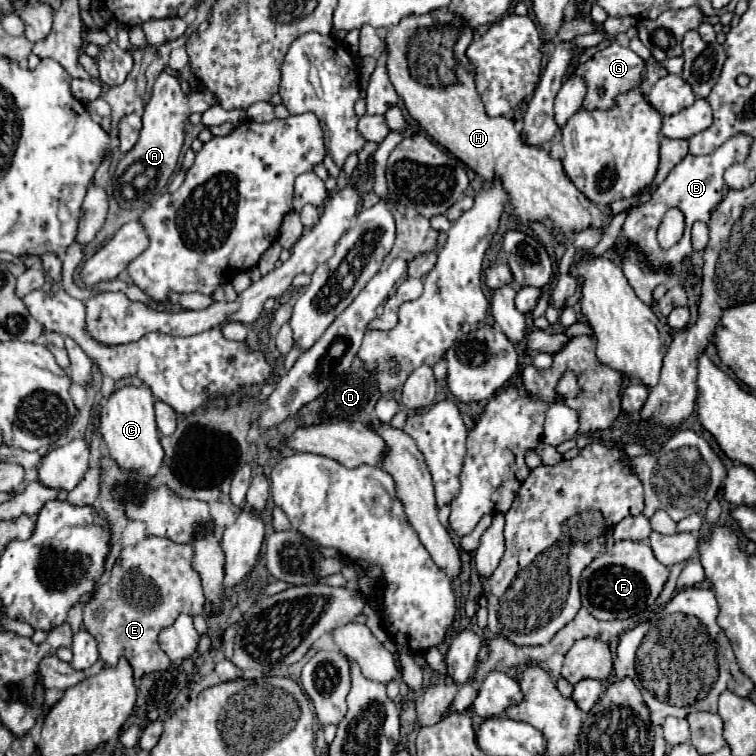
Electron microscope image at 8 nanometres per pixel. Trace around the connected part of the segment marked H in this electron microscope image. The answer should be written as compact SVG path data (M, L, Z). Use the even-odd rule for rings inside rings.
M438 9L431 14L423 16L407 16L401 20L401 24L393 26L383 42L389 48L389 58L387 58L387 70L389 78L405 102L407 112L419 122L419 126L441 146L445 146L451 154L455 154L459 160L463 160L469 168L473 168L481 178L489 180L493 172L501 172L505 190L509 192L509 202L515 210L515 216L521 222L527 220L543 220L551 218L553 230L555 230L555 240L561 244L565 232L573 230L585 230L589 226L605 228L609 224L609 218L603 210L599 210L595 204L591 204L577 188L575 184L565 178L563 166L559 160L553 160L543 148L533 148L523 142L521 132L515 128L515 122L511 118L499 116L499 118L489 118L483 110L481 98L477 96L475 84L473 84L473 68L469 68L469 60L465 54L466 48L473 42L474 30L461 28L463 32L455 46L455 76L457 82L445 88L433 88L433 86L423 86L419 84L409 70L409 60L407 60L407 46L419 28L435 30L437 23L440 25L456 24L457 14L448 9Z

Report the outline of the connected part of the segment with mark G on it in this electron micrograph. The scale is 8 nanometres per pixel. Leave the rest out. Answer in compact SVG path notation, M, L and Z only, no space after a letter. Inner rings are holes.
M617 42L609 44L607 48L599 50L597 54L593 54L587 62L579 64L577 66L577 74L585 78L587 82L587 96L585 96L585 102L583 106L585 108L611 108L613 106L613 100L617 94L621 92L627 92L629 88L637 86L641 82L641 74L643 74L643 68L645 68L645 62L627 46L621 46ZM599 90L605 90L605 96L599 96Z

